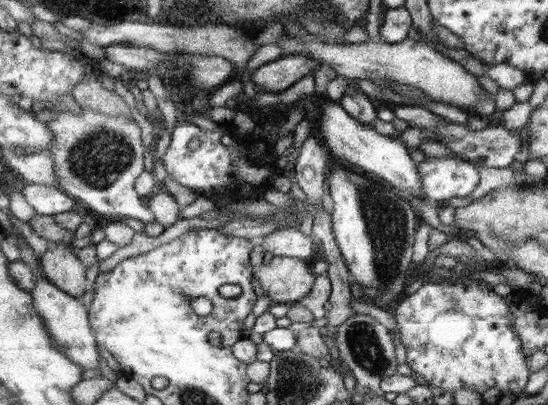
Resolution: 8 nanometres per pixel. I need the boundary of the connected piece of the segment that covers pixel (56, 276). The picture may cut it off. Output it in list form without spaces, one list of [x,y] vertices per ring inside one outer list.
[[[49,243],[47,251],[39,257],[43,275],[59,289],[81,297],[87,291],[85,265],[65,243]]]

